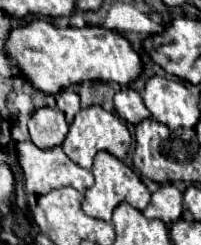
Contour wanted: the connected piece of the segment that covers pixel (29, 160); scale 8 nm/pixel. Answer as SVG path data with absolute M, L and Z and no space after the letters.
M22 141L16 145L18 149L18 163L24 171L24 185L28 193L34 195L44 195L50 189L58 189L58 187L74 187L76 191L84 193L88 187L94 185L94 177L88 169L82 169L80 165L76 165L64 151L62 147L52 147L52 149L38 149L32 141Z

